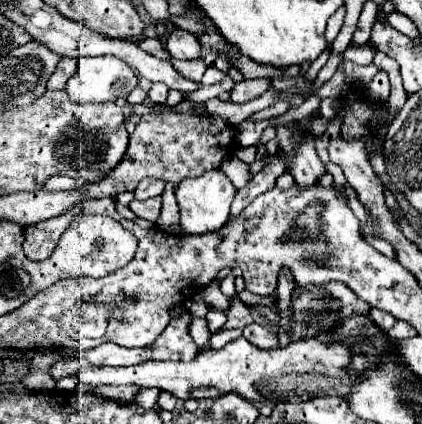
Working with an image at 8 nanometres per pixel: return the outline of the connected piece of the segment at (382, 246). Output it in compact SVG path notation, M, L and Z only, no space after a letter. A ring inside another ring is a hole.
M368 237L366 241L385 256L389 258L396 258L393 246L390 243L387 243L387 241L381 238L374 239L372 237Z

